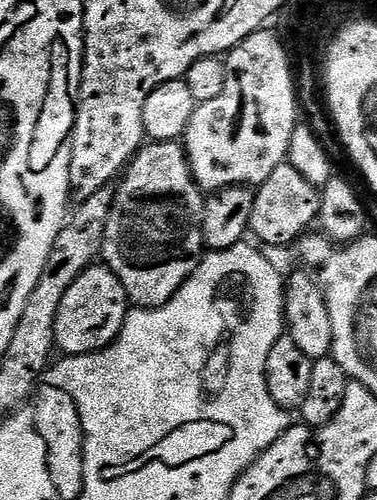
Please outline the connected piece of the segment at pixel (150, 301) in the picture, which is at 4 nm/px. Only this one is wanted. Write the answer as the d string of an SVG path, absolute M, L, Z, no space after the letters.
M153 141L140 146L114 191L102 261L121 280L128 303L154 310L183 287L204 257L204 191L191 175L187 151L179 142Z

